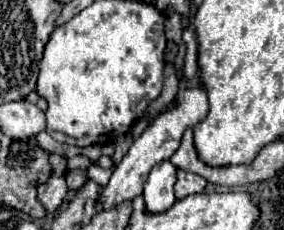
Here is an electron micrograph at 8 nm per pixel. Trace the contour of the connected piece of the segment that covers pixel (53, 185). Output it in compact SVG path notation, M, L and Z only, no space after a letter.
M51 175L49 181L45 181L37 187L37 201L41 201L41 205L47 213L57 211L65 195L67 195L67 183L63 177Z

